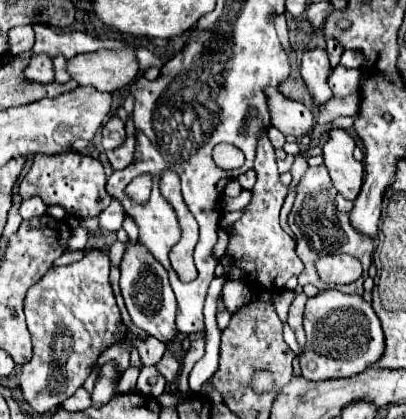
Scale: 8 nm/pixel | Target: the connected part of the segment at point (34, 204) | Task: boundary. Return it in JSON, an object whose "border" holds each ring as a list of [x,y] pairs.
{"border":[[[24,198],[22,204],[20,204],[20,214],[24,220],[28,218],[34,218],[34,216],[40,216],[40,214],[46,214],[46,204],[42,202],[42,198]]]}

